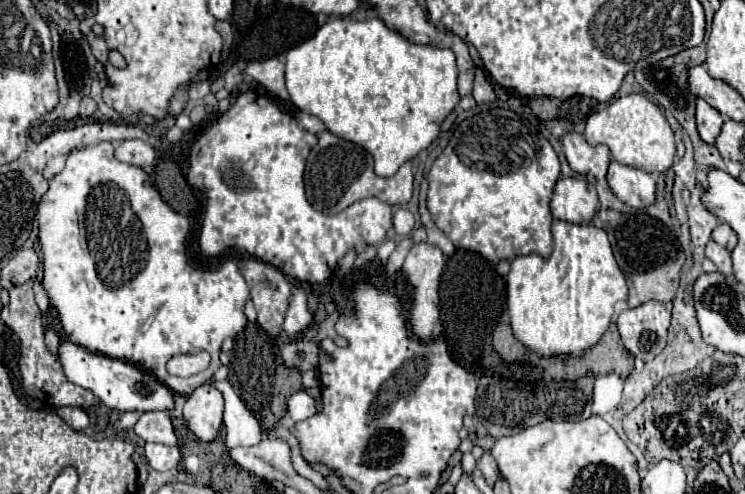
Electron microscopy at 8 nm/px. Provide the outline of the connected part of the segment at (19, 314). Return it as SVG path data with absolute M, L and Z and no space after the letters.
M27 281L25 285L13 287L9 291L11 301L3 307L1 311L1 319L3 323L13 329L13 333L19 337L21 341L21 361L19 361L19 369L21 369L21 381L23 387L27 391L29 397L39 399L51 407L61 407L61 405L73 405L73 407L89 407L93 403L99 403L97 397L93 397L93 393L89 393L89 389L83 389L79 385L73 385L63 369L61 363L55 359L55 355L49 353L49 349L45 347L43 335L45 335L45 327L43 327L43 317L41 311L35 303L35 295L33 295L33 281Z

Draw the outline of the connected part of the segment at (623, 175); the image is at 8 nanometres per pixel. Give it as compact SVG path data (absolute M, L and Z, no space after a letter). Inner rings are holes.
M611 161L607 181L609 181L611 191L625 205L629 205L633 209L645 209L655 203L657 183L655 183L653 175L649 175L641 169Z

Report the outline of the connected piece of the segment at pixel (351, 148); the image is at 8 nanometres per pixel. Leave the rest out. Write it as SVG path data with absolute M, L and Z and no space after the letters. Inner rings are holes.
M329 131L317 133L317 145L311 149L303 173L307 201L313 205L313 209L325 213L325 215L337 215L355 201L361 201L365 197L377 197L379 201L385 201L387 205L407 205L413 193L413 173L411 163L403 163L393 177L377 177L373 173L373 157L359 145L345 141Z

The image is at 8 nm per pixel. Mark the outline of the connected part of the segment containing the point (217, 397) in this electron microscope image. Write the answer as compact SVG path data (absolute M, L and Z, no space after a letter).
M209 381L197 387L183 405L183 419L199 441L213 441L221 429L223 419L221 393Z

